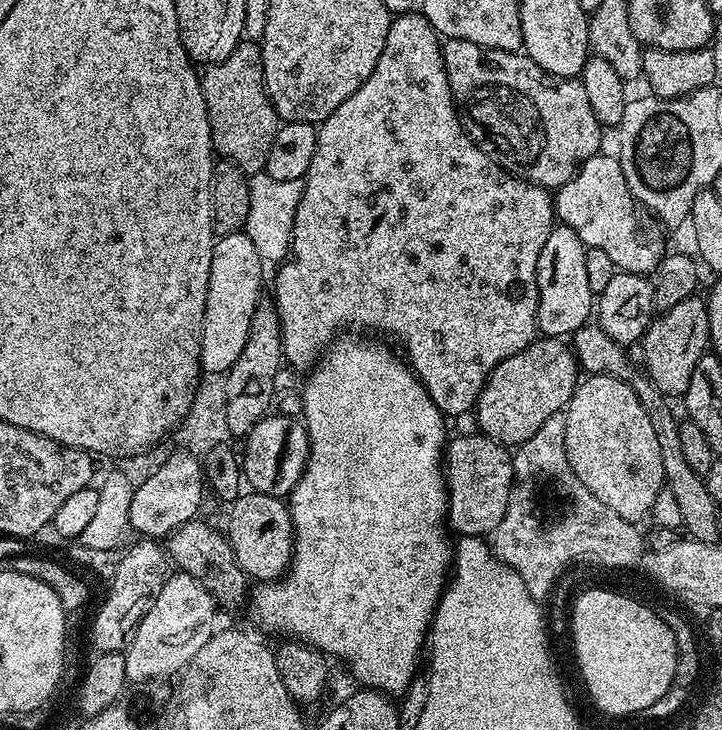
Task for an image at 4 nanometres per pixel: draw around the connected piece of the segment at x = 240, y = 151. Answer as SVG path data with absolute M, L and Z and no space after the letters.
M241 39L238 46L226 58L217 64L207 65L200 76L200 85L204 91L206 110L210 118L210 130L212 131L212 147L217 157L223 158L227 163L236 164L245 174L263 172L266 166L266 158L270 154L270 146L274 142L276 132L281 126L281 119L276 115L274 106L268 97L268 91L264 89L264 71L262 70L262 58L260 46L255 40Z

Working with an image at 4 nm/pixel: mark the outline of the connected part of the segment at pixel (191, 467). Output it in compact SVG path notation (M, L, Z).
M172 452L165 460L157 463L156 469L146 482L135 487L128 520L131 531L140 532L136 534L144 538L167 538L175 528L201 515L200 503L203 502L204 496L206 497L206 485L201 461L197 457L195 460L188 452Z

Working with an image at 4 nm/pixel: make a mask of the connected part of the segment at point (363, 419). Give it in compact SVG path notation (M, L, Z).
M337 338L328 345L323 356L316 362L316 367L311 369L307 373L306 379L308 379L308 385L304 388L304 416L302 415L302 423L305 430L308 432L308 460L305 462L304 472L297 480L297 484L294 485L292 492L287 497L286 503L288 505L288 513L292 516L292 563L286 573L286 575L278 580L271 582L260 582L251 589L250 595L246 600L246 612L252 615L252 620L259 626L265 633L277 632L280 638L291 638L294 640L301 640L302 643L308 644L311 648L317 648L319 652L324 653L329 658L335 658L341 660L342 663L348 664L348 668L352 671L352 676L357 680L357 685L363 686L368 690L375 690L377 692L383 692L389 697L396 698L401 694L404 694L413 680L417 679L418 672L416 667L420 664L420 651L425 651L426 637L429 635L432 626L432 616L436 612L436 608L440 604L440 597L446 587L446 581L450 576L450 561L454 556L454 548L450 543L448 544L448 536L450 537L450 529L446 523L448 518L448 485L444 478L444 470L442 467L442 453L446 447L446 435L444 436L444 423L446 423L446 417L443 412L440 411L440 407L430 398L430 394L422 386L419 376L412 371L411 367L399 355L395 356L390 349L384 344L379 344L379 339L368 338L372 340L344 340L345 338Z

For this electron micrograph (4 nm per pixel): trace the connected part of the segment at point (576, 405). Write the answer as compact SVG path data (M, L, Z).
M588 374L577 383L568 407L564 412L566 418L566 458L578 474L582 486L598 498L618 518L640 522L647 517L654 506L654 498L660 489L665 487L662 470L662 454L658 451L658 434L654 434L654 426L650 426L650 414L642 410L642 402L638 402L638 394L626 383L607 374Z

